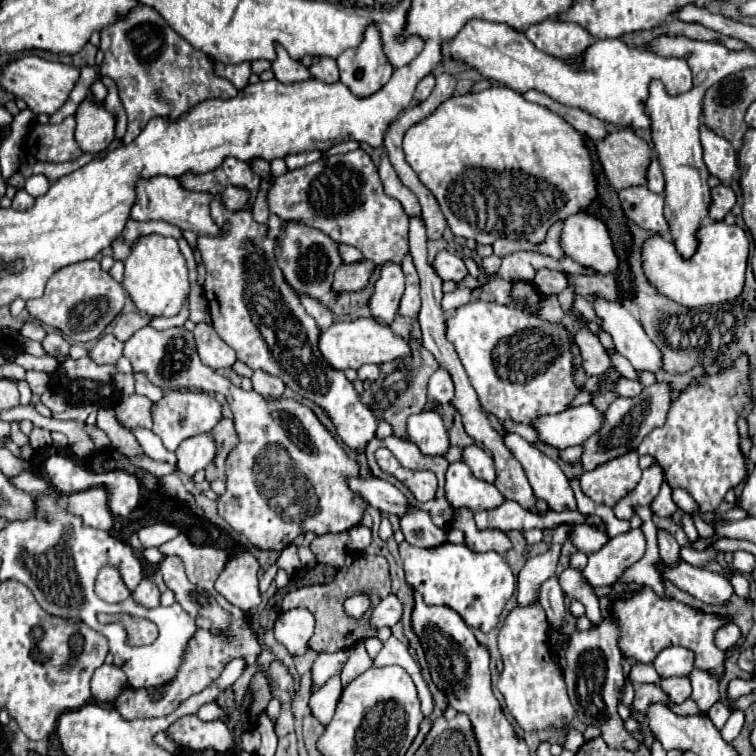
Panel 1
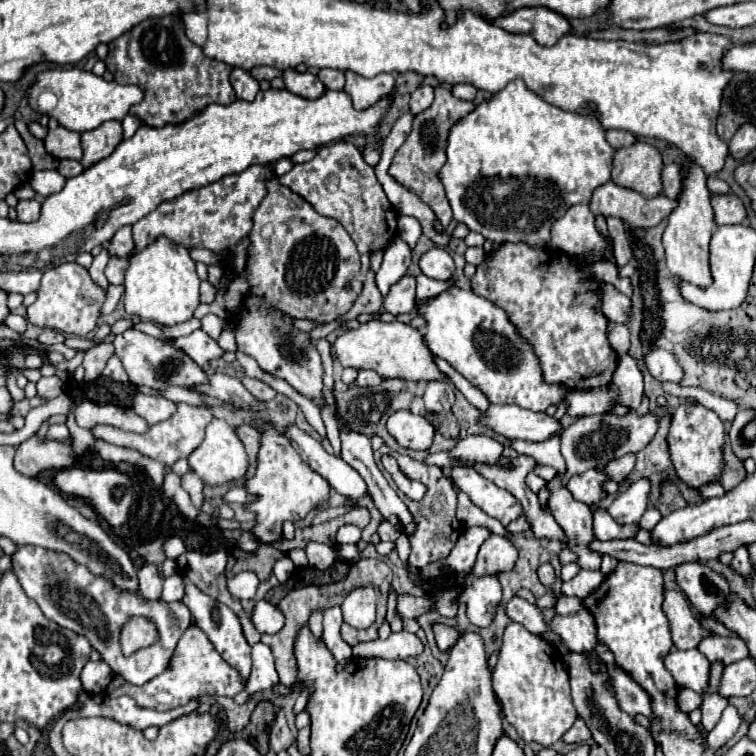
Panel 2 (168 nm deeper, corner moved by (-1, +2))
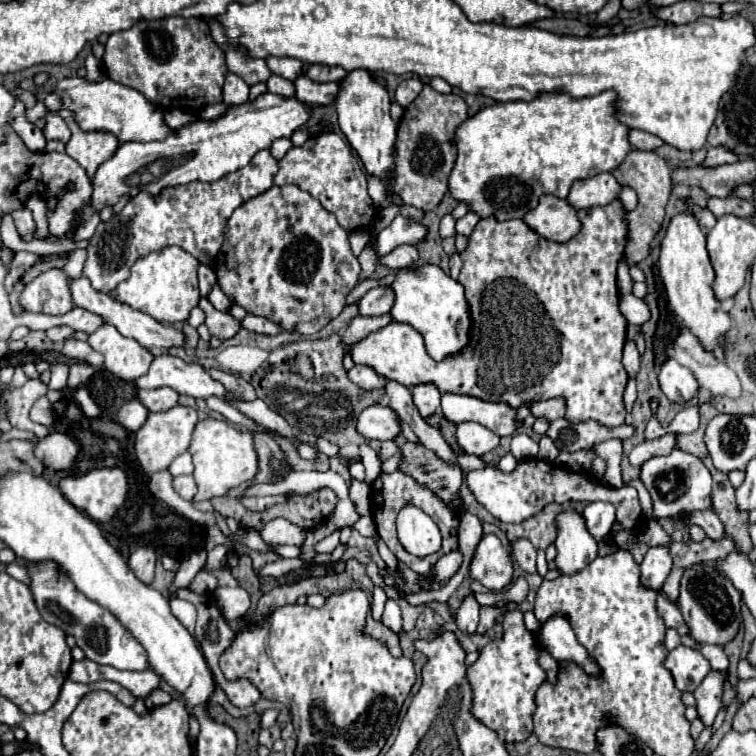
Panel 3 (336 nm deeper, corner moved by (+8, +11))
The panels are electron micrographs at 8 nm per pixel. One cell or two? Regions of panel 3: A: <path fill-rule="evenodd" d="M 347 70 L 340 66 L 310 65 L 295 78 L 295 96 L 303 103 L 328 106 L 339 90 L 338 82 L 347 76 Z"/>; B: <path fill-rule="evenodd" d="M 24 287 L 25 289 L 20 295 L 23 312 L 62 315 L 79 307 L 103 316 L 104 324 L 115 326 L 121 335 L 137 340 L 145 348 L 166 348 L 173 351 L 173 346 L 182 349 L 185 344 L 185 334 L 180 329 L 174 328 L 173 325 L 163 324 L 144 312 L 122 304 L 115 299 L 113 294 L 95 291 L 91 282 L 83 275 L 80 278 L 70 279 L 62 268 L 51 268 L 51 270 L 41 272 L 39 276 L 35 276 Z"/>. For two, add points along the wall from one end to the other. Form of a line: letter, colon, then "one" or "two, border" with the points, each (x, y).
A: two, border (304, 71), (315, 81), (337, 82)
B: two, border (70, 279), (70, 294), (75, 306)

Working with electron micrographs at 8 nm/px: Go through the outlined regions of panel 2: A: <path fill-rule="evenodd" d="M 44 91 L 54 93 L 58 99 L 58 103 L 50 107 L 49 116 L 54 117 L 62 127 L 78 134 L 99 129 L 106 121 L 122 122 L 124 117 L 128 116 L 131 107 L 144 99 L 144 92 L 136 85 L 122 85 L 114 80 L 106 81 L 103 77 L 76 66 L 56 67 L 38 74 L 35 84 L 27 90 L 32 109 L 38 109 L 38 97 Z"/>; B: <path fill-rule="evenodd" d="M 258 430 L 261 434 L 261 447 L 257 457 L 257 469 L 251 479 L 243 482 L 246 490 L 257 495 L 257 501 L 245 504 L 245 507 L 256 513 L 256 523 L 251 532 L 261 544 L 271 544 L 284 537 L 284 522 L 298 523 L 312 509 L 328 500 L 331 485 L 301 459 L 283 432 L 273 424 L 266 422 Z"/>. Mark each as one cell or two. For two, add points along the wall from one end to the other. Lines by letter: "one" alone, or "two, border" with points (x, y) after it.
A: one
B: one

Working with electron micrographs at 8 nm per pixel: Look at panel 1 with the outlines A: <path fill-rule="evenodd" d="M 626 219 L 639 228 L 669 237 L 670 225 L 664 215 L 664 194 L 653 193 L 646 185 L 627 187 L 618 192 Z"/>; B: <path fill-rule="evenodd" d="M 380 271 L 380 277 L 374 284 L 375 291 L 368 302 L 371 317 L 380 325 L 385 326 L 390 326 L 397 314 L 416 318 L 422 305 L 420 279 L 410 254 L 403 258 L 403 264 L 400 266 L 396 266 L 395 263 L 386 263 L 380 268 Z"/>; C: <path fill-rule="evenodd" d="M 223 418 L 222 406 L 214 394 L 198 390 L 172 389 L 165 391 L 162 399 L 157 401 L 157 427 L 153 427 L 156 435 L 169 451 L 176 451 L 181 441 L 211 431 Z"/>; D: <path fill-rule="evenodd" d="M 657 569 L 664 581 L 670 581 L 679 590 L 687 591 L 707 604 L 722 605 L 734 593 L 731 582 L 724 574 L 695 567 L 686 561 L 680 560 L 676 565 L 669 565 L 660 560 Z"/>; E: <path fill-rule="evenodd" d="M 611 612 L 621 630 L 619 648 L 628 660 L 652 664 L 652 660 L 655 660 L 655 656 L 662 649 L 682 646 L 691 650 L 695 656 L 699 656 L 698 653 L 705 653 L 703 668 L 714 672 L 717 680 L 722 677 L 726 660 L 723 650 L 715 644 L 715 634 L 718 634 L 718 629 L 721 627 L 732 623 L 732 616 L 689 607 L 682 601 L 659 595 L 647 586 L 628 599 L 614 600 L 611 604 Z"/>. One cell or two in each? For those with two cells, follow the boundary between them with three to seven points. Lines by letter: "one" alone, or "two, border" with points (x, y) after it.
A: one
B: two, border (400, 265), (404, 280), (403, 292), (398, 304), (398, 313)
C: one
D: one
E: one

